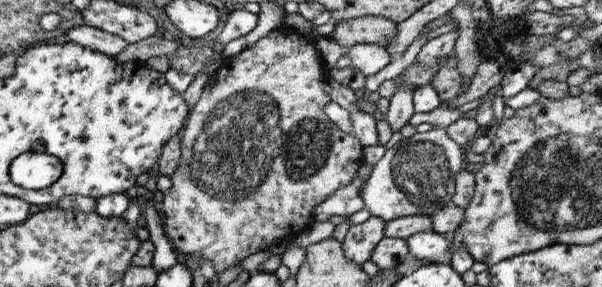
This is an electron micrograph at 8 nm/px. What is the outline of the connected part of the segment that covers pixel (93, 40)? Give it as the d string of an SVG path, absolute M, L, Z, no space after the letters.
M85 23L82 26L76 26L68 30L63 41L76 43L97 50L98 53L105 53L108 55L118 55L126 49L127 41L102 29L90 27Z

